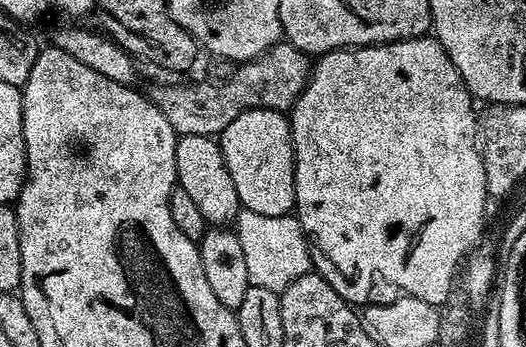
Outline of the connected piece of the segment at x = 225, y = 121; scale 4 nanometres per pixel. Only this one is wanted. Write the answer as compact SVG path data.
M279 40L271 50L265 50L259 58L254 58L250 62L241 63L237 67L238 70L231 76L227 82L190 82L187 86L154 86L151 90L148 90L148 97L151 102L156 104L156 108L160 108L160 112L164 112L164 120L168 120L168 124L172 124L175 134L181 136L183 134L195 134L196 136L218 136L221 135L224 128L228 128L228 124L232 124L232 120L236 120L236 116L240 116L240 112L248 112L249 110L255 110L256 108L264 108L265 110L281 110L283 112L289 112L293 110L296 100L304 92L306 85L310 83L310 72L312 69L311 55L306 54L303 50L297 50L288 41Z

